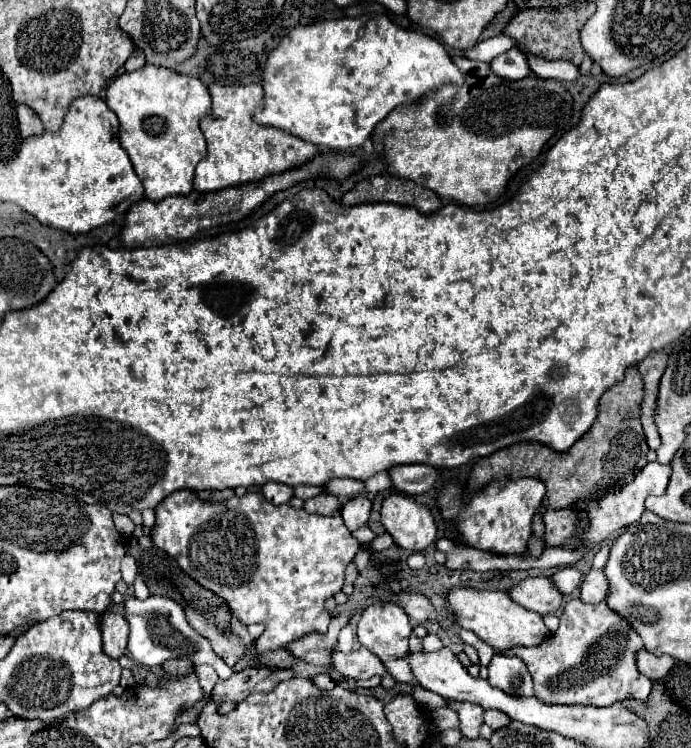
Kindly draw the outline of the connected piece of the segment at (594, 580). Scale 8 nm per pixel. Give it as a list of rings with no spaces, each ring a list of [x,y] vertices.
[[[591,569],[581,583],[581,601],[585,603],[601,603],[609,593],[609,583],[605,581],[605,573],[601,569]]]

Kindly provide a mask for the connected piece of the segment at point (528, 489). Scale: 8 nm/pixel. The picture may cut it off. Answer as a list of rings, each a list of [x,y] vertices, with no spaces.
[[[517,479],[507,483],[493,483],[485,489],[481,489],[475,497],[471,497],[471,503],[461,501],[463,489],[455,483],[447,483],[441,491],[439,505],[443,511],[443,517],[449,521],[447,537],[453,539],[453,533],[457,533],[465,539],[469,547],[491,551],[491,553],[521,553],[527,547],[529,535],[531,535],[531,517],[541,507],[541,501],[545,497],[545,485],[539,479]]]

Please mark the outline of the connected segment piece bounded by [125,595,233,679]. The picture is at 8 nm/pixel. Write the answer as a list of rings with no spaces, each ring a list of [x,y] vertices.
[[[151,595],[145,601],[139,601],[137,597],[125,599],[125,619],[131,625],[129,645],[127,651],[131,657],[145,667],[159,667],[169,659],[191,659],[193,665],[211,665],[221,679],[229,679],[233,675],[233,669],[213,653],[213,647],[209,645],[209,639],[201,637],[193,627],[189,627],[189,621],[185,617],[185,611],[181,605],[167,597]]]

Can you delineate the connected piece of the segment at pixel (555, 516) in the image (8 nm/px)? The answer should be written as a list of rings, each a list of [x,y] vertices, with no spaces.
[[[545,509],[543,513],[543,521],[545,521],[545,541],[547,545],[565,545],[569,541],[569,537],[575,535],[575,523],[577,523],[577,517],[573,511],[567,511],[567,509],[561,509],[561,511],[555,511],[555,509]]]

